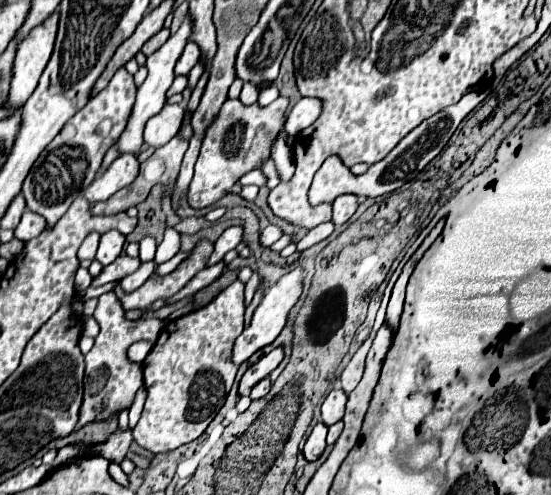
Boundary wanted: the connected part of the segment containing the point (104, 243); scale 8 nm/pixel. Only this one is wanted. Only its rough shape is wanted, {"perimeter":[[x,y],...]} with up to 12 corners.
{"perimeter":[[118,231],[100,237],[96,259],[102,265],[122,253],[126,237]]}

